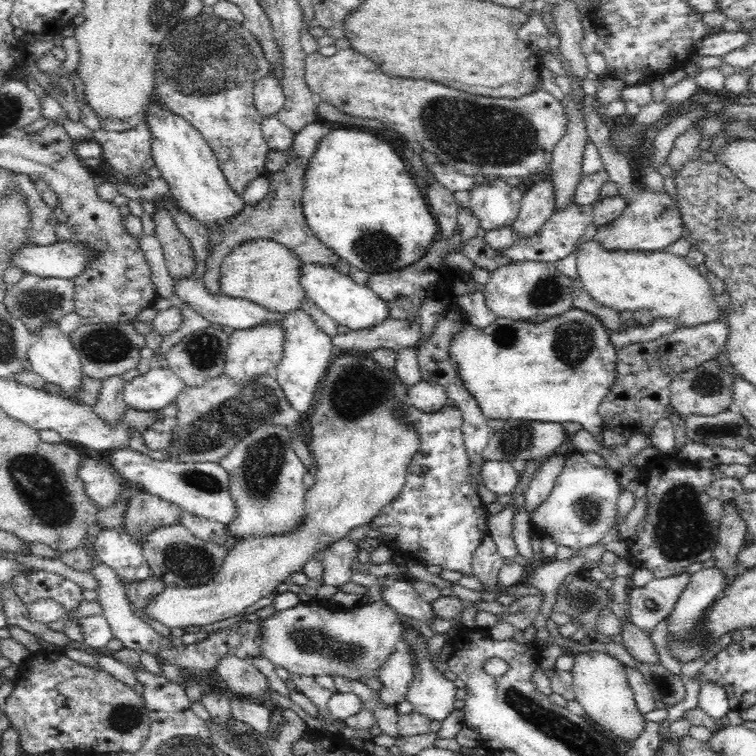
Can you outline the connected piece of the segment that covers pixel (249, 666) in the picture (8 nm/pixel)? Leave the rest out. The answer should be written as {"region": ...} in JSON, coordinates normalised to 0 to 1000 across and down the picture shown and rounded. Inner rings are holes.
{"region":[[[302,865],[288,876],[284,888],[315,925],[362,935],[356,921],[356,899],[329,873]]]}

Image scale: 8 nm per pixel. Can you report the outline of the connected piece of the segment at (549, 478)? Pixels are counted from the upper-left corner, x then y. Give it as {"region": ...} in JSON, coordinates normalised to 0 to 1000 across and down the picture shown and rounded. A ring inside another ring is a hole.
{"region":[[[753,599],[745,603],[728,603],[728,606],[722,606],[724,610],[720,608],[714,614],[714,619],[712,619],[694,651],[694,671],[698,679],[709,675],[709,671],[717,668],[725,660],[733,644],[733,638],[741,630],[741,624],[743,624],[743,619],[746,619],[754,602]]]}

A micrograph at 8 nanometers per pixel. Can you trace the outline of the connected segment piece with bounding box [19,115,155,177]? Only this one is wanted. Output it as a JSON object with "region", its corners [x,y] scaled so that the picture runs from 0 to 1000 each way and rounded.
{"region":[[[81,152],[71,159],[61,155],[50,156],[50,159],[46,159],[42,164],[37,164],[37,167],[28,169],[25,177],[44,177],[66,163],[78,163],[85,165],[87,176],[93,179],[93,184],[95,185],[119,185],[128,188],[136,198],[134,210],[139,212],[140,217],[143,217],[146,222],[149,222],[152,228],[161,229],[167,234],[172,234],[183,229],[193,229],[197,222],[201,222],[201,220],[205,218],[200,194],[201,176],[198,176],[198,165],[193,161],[187,161],[179,171],[167,175],[151,175],[138,172],[135,168],[115,168],[111,167],[111,163],[107,159],[98,161],[98,159],[91,157],[86,152]]]}

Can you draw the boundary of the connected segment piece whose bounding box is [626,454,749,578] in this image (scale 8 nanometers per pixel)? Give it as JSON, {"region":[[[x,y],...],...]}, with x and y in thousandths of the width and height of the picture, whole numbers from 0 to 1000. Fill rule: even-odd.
{"region":[[[870,601],[865,603],[858,611],[856,611],[854,618],[852,618],[849,627],[849,638],[854,642],[857,651],[854,651],[853,657],[857,659],[857,672],[854,672],[854,683],[844,690],[839,706],[828,714],[832,729],[836,729],[833,737],[840,738],[844,742],[844,750],[860,754],[865,758],[865,765],[884,765],[884,762],[899,762],[899,758],[905,758],[907,751],[914,746],[921,743],[931,745],[938,741],[947,726],[948,717],[951,713],[951,701],[952,701],[952,688],[955,688],[956,680],[956,667],[950,663],[950,660],[942,660],[934,655],[934,643],[942,640],[942,638],[955,634],[955,632],[971,632],[975,635],[981,634],[991,624],[991,619],[985,615],[950,615],[944,619],[934,620],[922,616],[913,616],[913,614],[905,614],[899,607],[897,607],[892,601],[881,601],[876,603]]]}

